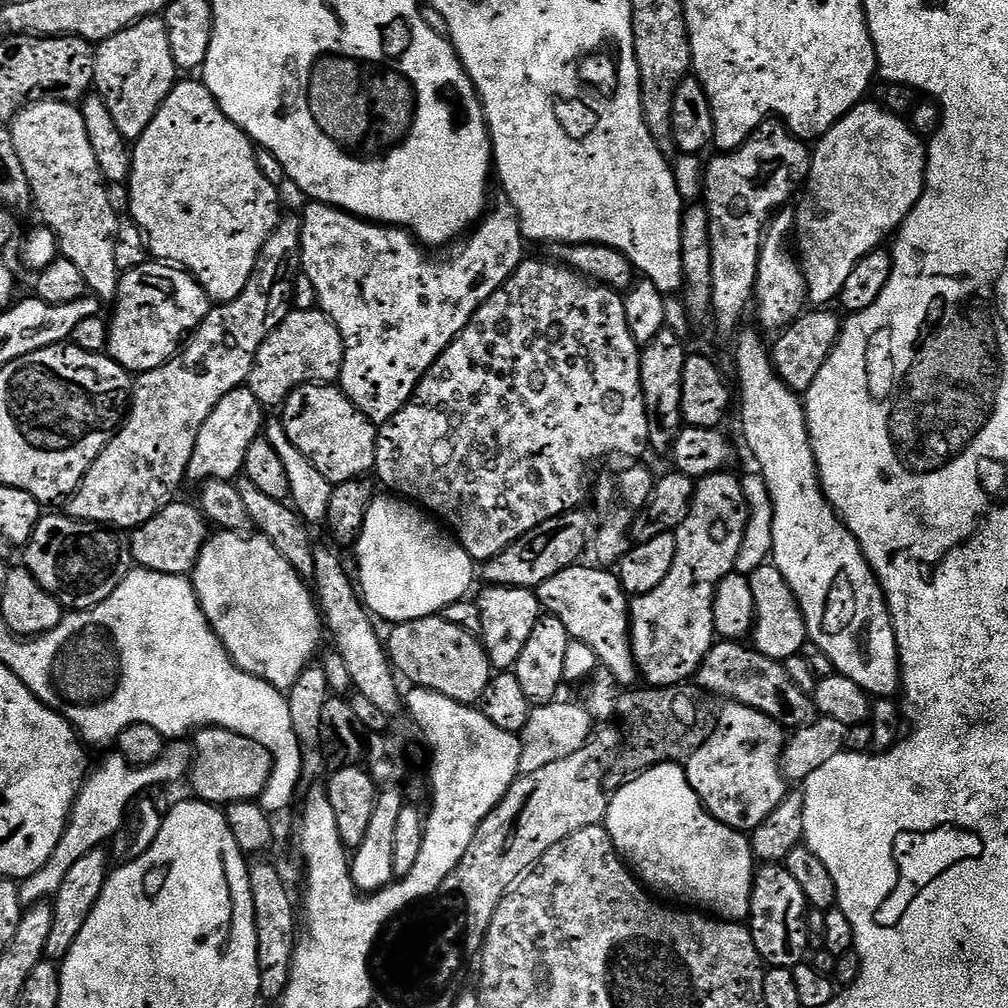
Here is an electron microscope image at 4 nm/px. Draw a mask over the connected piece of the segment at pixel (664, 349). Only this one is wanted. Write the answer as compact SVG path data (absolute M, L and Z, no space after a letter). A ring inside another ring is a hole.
M667 327L662 329L658 338L654 338L654 342L643 345L640 354L640 377L650 426L648 443L653 453L671 453L681 428L685 427L682 414L682 366L686 366L689 353L684 349L684 343L678 334L674 334Z

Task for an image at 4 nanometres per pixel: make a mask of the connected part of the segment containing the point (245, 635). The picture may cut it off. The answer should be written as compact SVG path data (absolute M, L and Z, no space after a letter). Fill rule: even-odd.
M216 530L209 535L208 541L202 546L202 554L195 568L190 573L190 579L198 602L216 631L216 637L230 654L230 658L243 672L254 674L270 686L287 690L313 663L320 643L326 637L326 624L313 589L306 585L305 577L299 576L278 550L259 534L241 534Z

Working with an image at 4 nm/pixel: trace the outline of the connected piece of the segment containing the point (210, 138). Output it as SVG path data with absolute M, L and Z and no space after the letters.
M196 78L181 79L172 87L170 94L162 102L158 114L154 114L150 126L146 126L146 130L140 135L140 139L135 141L134 147L131 149L132 170L126 181L128 208L132 211L129 212L132 221L148 237L149 253L157 261L167 262L175 267L183 268L185 272L191 272L192 277L206 290L209 301L215 302L217 305L228 304L234 298L238 298L238 294L242 294L242 290L246 290L246 282L250 282L262 246L268 241L270 234L282 219L280 196L276 193L279 192L277 185L271 184L262 174L262 170L258 170L256 148L248 139L248 135L222 111L219 102L210 94L208 87L199 79L192 79Z

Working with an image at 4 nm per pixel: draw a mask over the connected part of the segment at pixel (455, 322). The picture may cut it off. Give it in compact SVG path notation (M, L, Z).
M503 194L497 196L497 200L495 197L491 201L483 219L463 237L462 243L464 245L453 256L448 256L445 260L435 260L434 257L427 256L427 254L432 254L425 251L418 243L416 237L403 228L385 226L365 220L359 216L352 215L351 212L344 212L341 208L334 208L330 204L321 204L319 202L305 203L304 212L302 211L300 216L300 266L302 275L310 278L310 282L314 282L319 311L326 313L334 322L337 330L342 334L344 361L342 362L342 370L340 371L340 379L338 381L339 387L347 394L354 407L362 414L366 414L366 418L372 421L373 424L379 426L386 423L390 418L394 418L394 414L398 414L402 410L402 406L406 406L408 399L416 393L416 388L420 385L421 378L432 369L436 359L452 345L454 338L460 335L461 330L470 322L470 318L474 318L474 314L482 306L482 302L486 302L486 298L490 298L495 294L512 277L514 270L518 270L520 263L525 260L526 252L524 252L524 247L526 247L526 241L518 214L507 196Z

